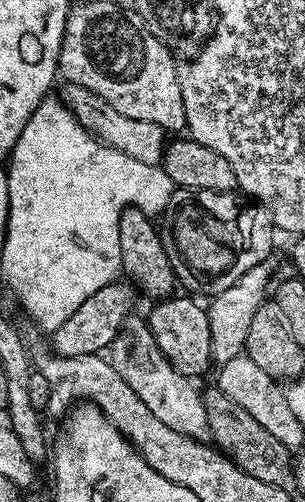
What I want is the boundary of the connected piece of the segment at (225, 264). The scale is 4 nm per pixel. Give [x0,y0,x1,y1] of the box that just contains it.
[162,188,276,298]

